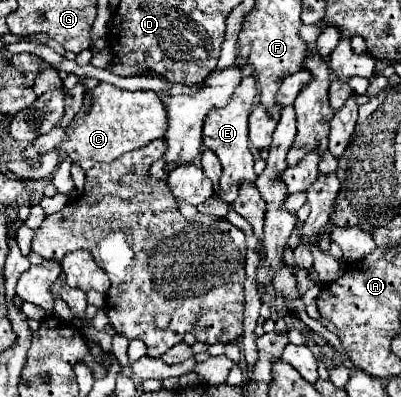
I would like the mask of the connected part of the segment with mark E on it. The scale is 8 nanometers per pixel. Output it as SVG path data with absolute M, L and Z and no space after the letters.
M246 77L238 89L234 91L234 97L230 99L230 105L222 107L222 109L214 109L214 113L210 113L210 117L206 117L204 121L204 133L202 133L202 143L206 149L214 151L222 163L222 177L220 177L220 199L226 203L232 203L238 193L240 193L240 185L252 183L256 181L256 173L252 169L254 165L254 157L250 153L250 145L248 145L248 115L252 111L252 103L256 97L256 81L254 77Z

